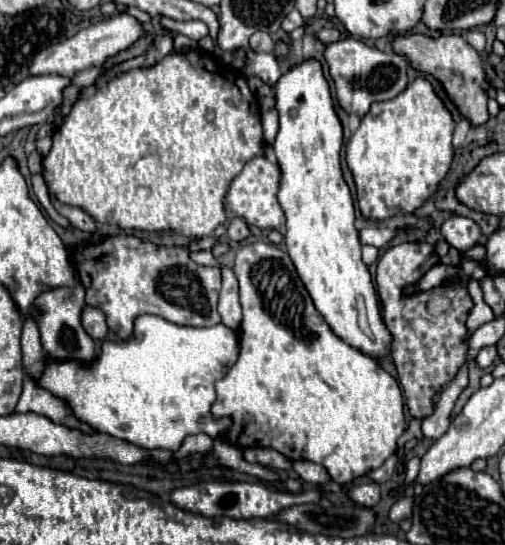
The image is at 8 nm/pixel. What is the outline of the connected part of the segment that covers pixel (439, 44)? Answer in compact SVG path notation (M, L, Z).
M422 34L398 36L394 40L394 52L402 54L414 70L432 74L444 86L448 98L454 102L460 116L464 120L468 120L474 128L488 122L488 110L486 110L488 76L486 76L482 60L480 60L480 54L462 36L458 36L458 34L440 36L440 38L428 38Z

